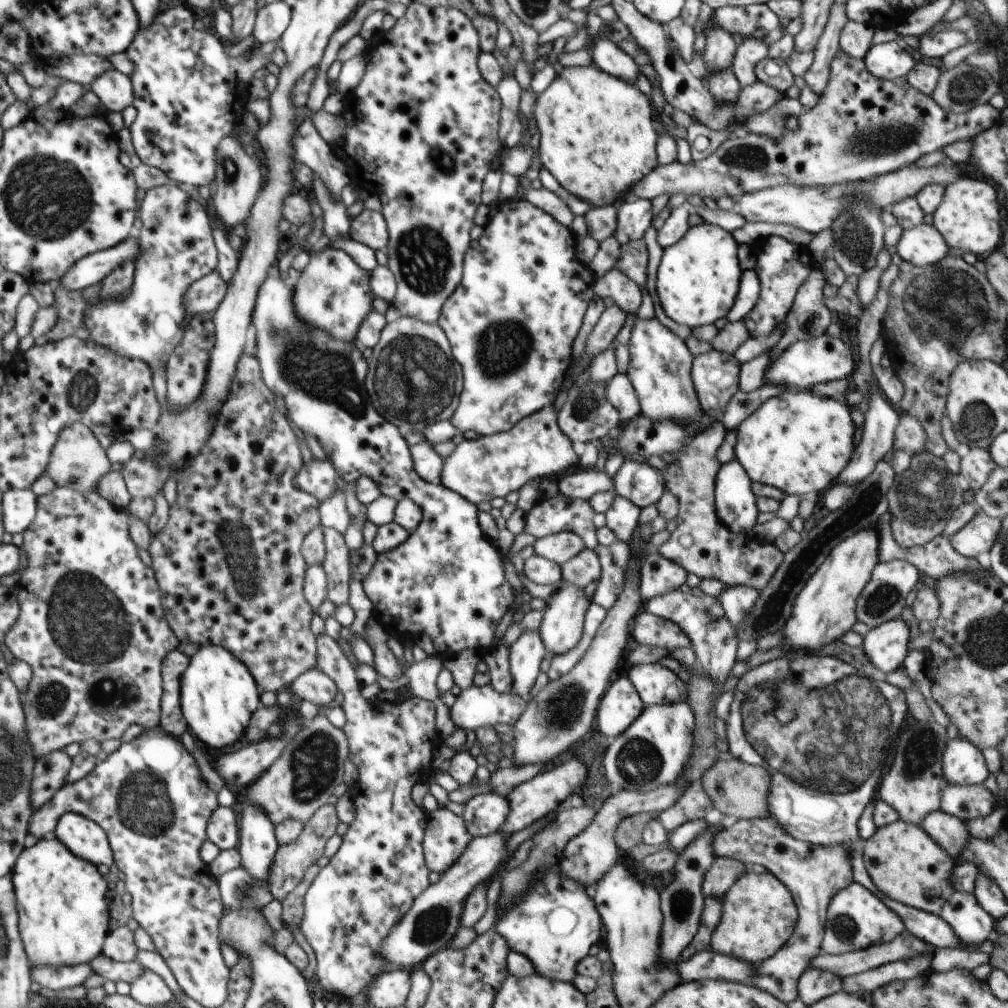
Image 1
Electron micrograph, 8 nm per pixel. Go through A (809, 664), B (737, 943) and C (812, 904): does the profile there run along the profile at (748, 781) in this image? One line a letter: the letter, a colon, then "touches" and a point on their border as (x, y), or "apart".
A: touches (765, 771)
B: apart
C: touches (753, 817)

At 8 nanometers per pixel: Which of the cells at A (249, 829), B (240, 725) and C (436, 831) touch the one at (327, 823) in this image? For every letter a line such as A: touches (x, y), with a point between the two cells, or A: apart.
A: touches (271, 863)
B: apart
C: apart

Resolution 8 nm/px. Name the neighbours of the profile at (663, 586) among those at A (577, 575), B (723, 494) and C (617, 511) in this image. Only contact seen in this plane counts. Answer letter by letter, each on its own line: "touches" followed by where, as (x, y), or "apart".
A: apart
B: apart
C: apart

